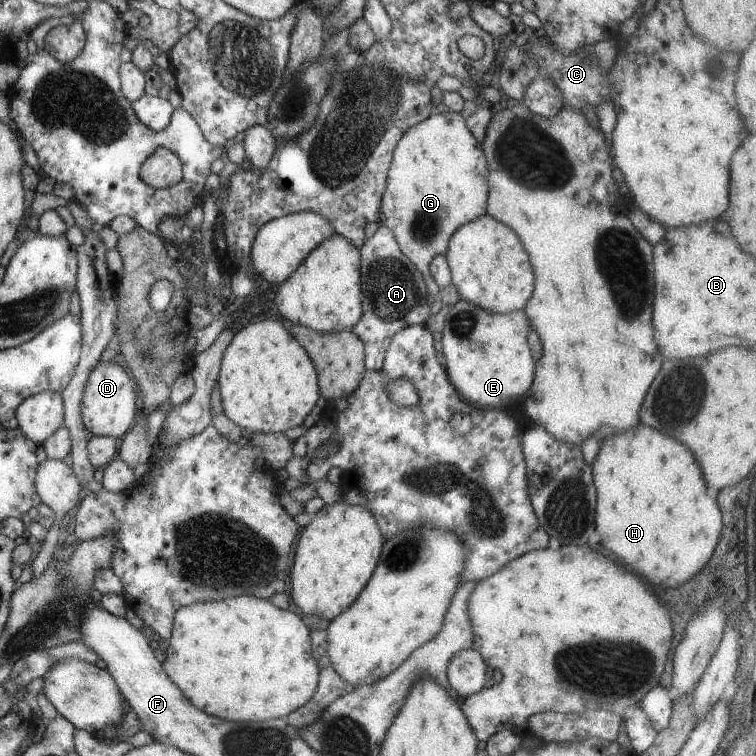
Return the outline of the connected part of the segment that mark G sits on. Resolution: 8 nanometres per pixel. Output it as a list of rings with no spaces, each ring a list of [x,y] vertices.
[[[433,111],[427,118],[410,126],[395,145],[379,210],[401,252],[422,274],[428,295],[435,295],[440,289],[429,270],[431,259],[444,254],[450,234],[459,225],[486,213],[489,172],[482,146],[473,138],[459,113]]]

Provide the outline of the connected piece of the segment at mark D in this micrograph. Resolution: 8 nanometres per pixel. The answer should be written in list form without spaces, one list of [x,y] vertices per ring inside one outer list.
[[[109,359],[97,361],[88,372],[80,400],[80,415],[83,426],[91,436],[117,438],[125,434],[135,423],[135,386],[123,368]]]

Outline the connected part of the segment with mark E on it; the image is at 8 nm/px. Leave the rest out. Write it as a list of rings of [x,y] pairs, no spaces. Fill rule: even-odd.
[[[457,300],[449,308],[441,330],[441,350],[446,360],[444,369],[449,382],[464,401],[477,408],[507,408],[515,398],[523,397],[533,380],[533,360],[527,346],[529,320],[523,310],[490,313],[466,300]]]

